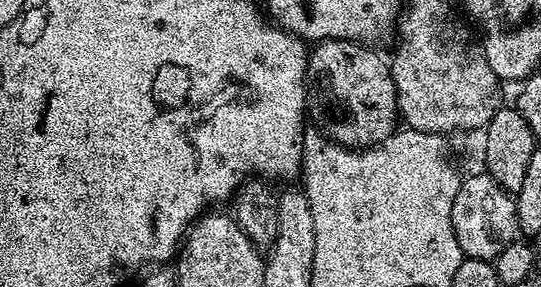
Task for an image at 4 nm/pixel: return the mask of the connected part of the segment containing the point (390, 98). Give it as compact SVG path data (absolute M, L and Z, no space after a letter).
M320 40L317 41L309 49L308 52L308 72L311 77L314 76L318 80L322 80L322 84L313 85L312 92L323 100L322 104L325 107L334 109L334 120L330 120L330 124L320 126L321 131L330 128L327 136L334 132L330 139L335 136L338 139L335 141L343 144L346 148L372 148L376 144L393 136L396 131L396 125L399 123L398 115L398 99L396 98L396 86L392 82L392 74L390 73L390 65L387 64L384 68L382 65L386 62L381 55L373 52L373 47L367 46L365 43L355 43L353 40Z

